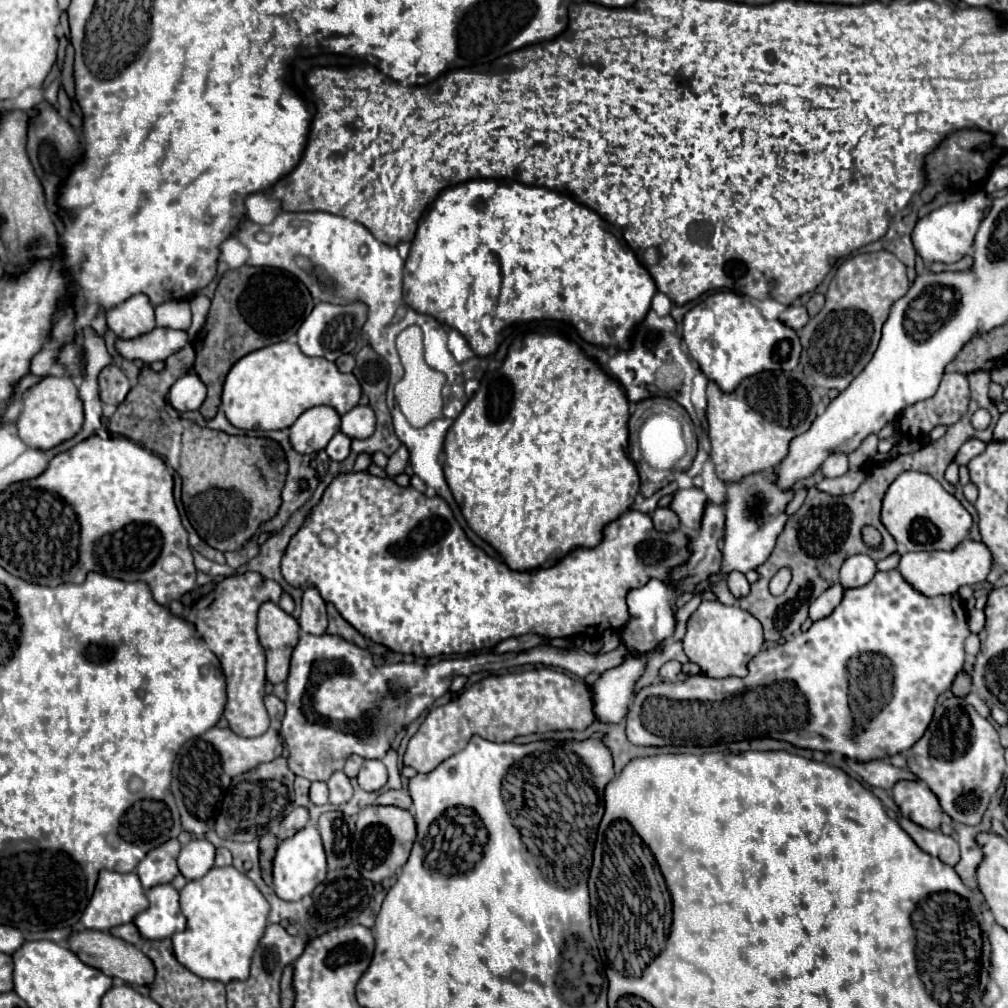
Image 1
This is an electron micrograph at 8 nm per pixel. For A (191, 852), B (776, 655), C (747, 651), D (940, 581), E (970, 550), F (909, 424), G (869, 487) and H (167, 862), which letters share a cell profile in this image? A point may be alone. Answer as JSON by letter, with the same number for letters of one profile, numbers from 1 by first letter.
{"A":1,"B":2,"C":3,"D":4,"E":4,"F":5,"G":6,"H":7}

